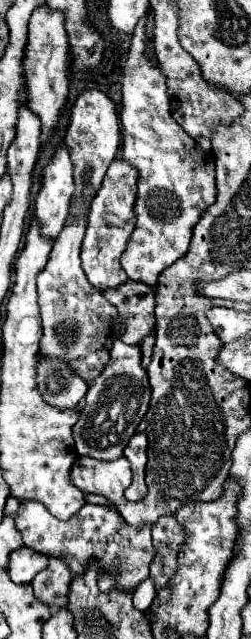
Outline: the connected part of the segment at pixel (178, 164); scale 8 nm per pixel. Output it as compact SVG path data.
M143 16L133 32L129 58L123 70L123 106L121 106L121 132L123 132L123 158L139 170L137 194L137 226L129 238L127 250L121 256L121 266L131 280L153 284L157 276L183 258L189 250L193 226L201 214L215 202L215 162L213 154L201 150L185 130L173 120L165 74L161 74L157 58L145 58L145 18Z

